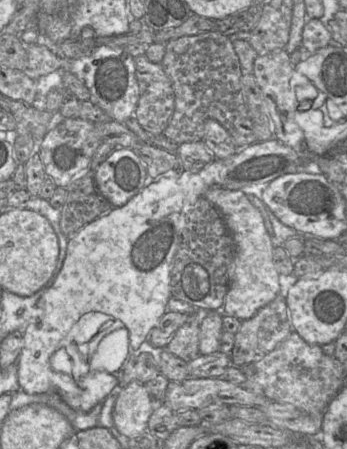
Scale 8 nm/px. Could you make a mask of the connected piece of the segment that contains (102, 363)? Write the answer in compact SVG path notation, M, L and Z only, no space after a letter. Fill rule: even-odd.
M125 327L107 334L89 359L90 371L117 373L127 357L128 347L129 332Z

